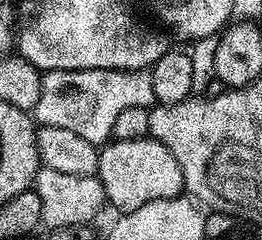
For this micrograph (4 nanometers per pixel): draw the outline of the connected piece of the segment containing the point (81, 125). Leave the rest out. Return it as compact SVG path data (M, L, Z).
M76 69L75 71L43 71L40 101L32 115L41 126L69 129L102 145L112 136L112 125L123 109L150 107L155 102L149 70L117 71L116 69Z

